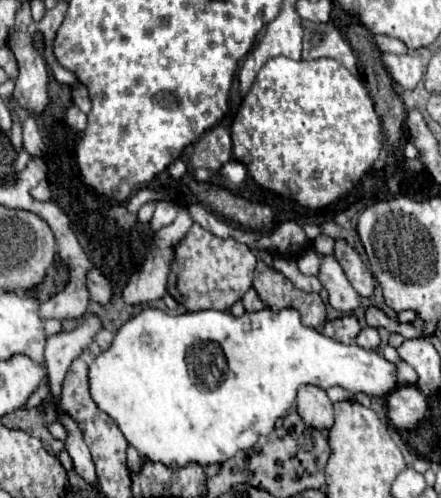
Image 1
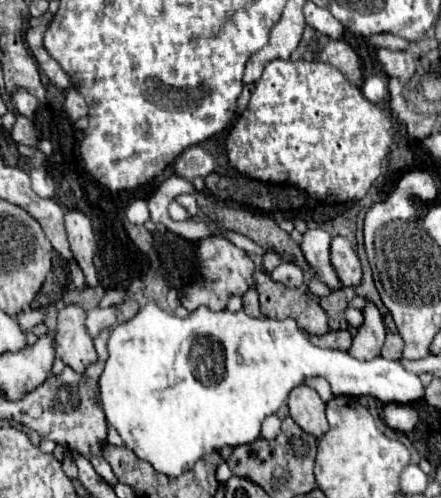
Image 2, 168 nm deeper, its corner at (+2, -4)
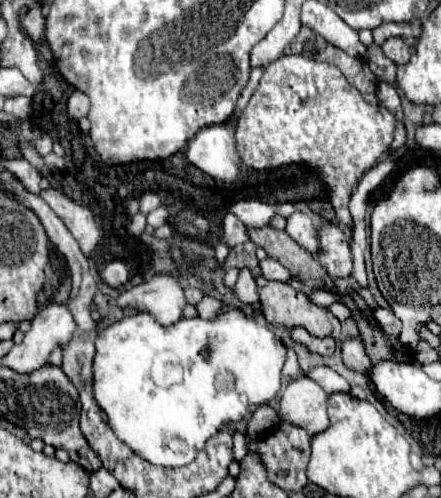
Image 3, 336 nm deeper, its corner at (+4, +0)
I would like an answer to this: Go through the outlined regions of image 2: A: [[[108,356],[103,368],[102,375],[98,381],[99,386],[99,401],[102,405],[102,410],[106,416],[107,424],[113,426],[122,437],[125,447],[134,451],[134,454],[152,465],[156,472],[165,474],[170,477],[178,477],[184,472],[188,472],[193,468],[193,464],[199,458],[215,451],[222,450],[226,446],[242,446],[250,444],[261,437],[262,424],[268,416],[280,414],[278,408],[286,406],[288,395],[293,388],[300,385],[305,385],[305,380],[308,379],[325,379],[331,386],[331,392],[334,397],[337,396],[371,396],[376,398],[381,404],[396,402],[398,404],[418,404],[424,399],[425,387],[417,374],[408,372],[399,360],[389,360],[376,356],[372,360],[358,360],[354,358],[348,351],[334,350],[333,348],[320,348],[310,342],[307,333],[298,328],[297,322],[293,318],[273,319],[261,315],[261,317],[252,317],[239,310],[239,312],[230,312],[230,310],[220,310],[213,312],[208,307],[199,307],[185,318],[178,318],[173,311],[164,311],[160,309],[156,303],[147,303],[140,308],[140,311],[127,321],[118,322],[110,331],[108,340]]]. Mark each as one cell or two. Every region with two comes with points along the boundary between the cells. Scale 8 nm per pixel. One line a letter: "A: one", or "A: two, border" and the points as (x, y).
A: one

